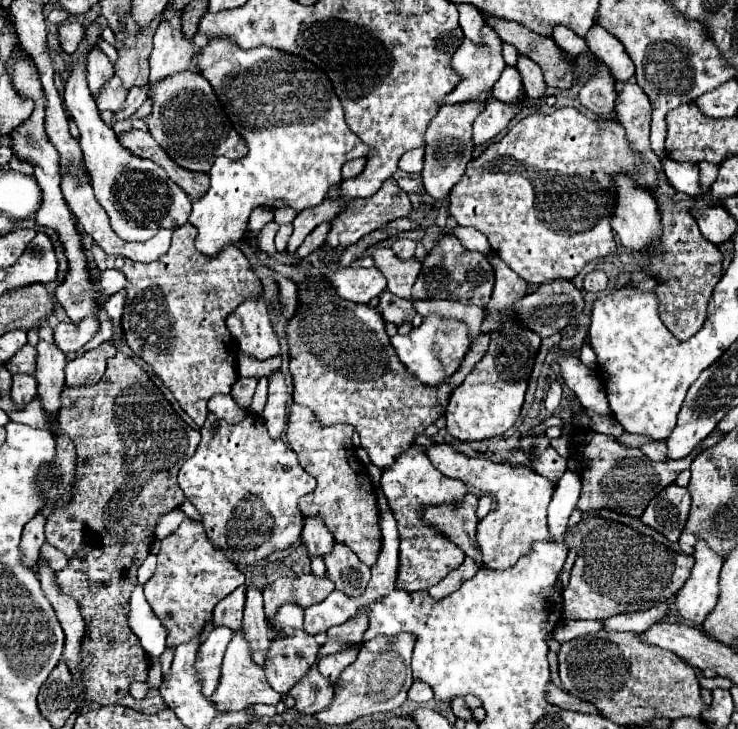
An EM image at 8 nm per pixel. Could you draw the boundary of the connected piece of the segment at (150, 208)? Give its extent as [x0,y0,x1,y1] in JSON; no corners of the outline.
[63,17,191,241]

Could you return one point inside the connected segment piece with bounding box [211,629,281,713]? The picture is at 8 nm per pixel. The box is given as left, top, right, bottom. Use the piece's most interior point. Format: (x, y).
(243, 682)

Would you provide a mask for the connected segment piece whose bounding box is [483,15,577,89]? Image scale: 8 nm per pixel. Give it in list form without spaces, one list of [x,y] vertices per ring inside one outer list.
[[[483,15],[483,17],[485,17],[485,23],[491,25],[491,29],[495,29],[505,43],[515,45],[519,53],[527,55],[529,59],[533,59],[541,67],[547,85],[559,87],[559,89],[571,89],[575,85],[575,81],[577,81],[577,61],[575,61],[573,55],[569,55],[567,51],[563,51],[553,41],[553,37],[541,35],[541,33],[531,33],[531,29],[527,29],[525,25],[519,25],[517,21],[503,21],[501,17],[487,17],[487,15]]]

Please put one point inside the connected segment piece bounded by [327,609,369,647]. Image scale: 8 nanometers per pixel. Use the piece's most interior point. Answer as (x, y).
(351, 631)

